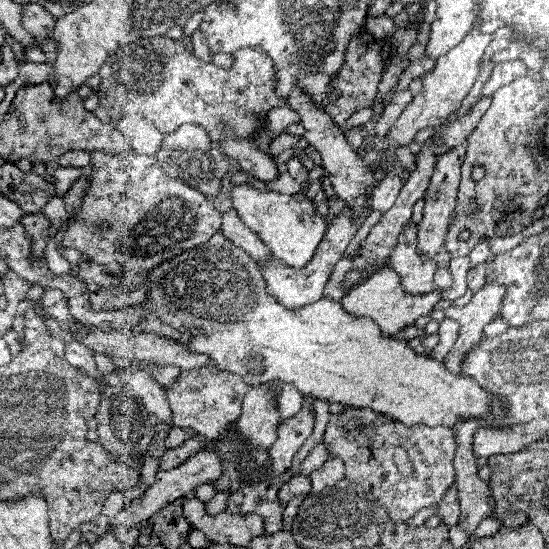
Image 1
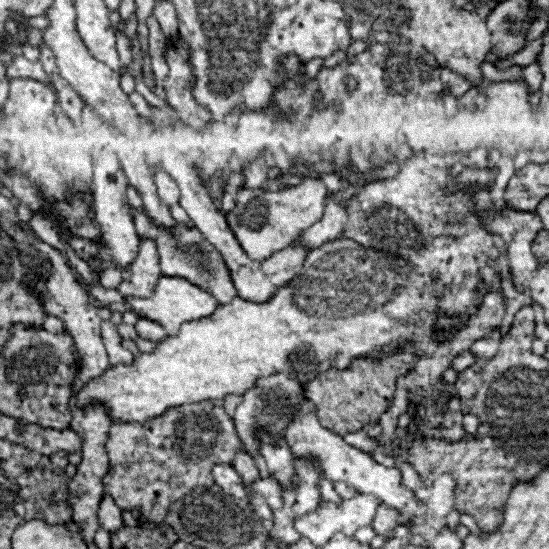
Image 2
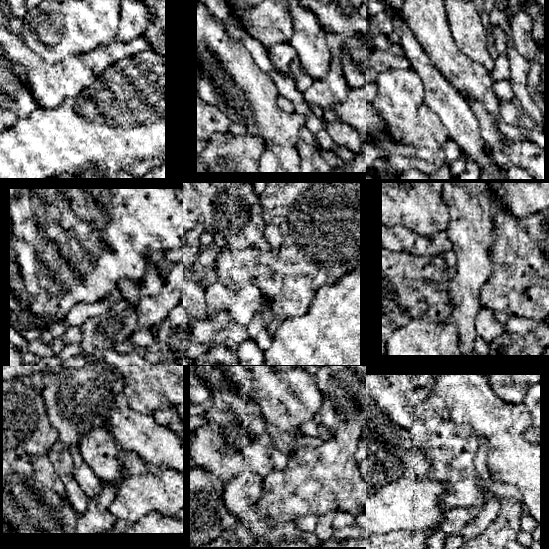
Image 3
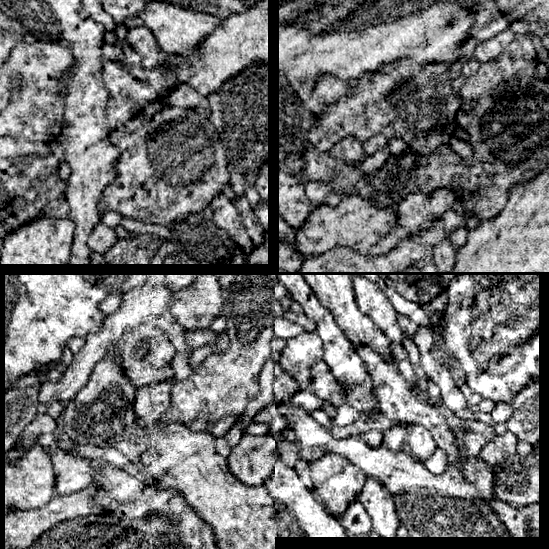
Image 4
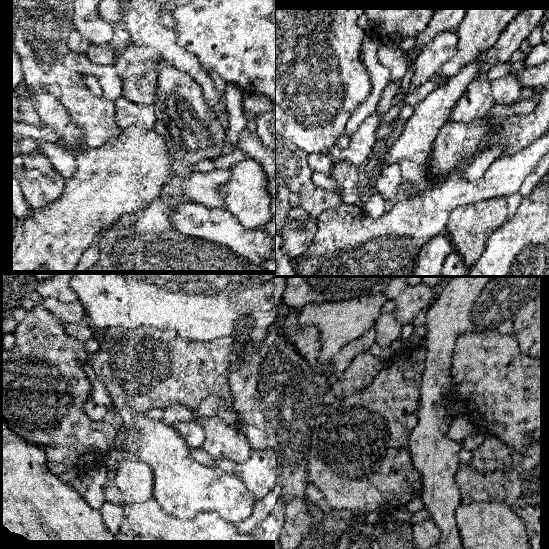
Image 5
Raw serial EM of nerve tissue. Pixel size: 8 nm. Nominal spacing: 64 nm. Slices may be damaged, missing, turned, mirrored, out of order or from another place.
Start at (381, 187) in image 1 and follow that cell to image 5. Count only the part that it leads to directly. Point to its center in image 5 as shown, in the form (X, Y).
(389, 184)

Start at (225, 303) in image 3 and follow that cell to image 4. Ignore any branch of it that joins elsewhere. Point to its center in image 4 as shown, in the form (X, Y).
(414, 213)

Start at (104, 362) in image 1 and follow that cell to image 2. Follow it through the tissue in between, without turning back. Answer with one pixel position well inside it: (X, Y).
(466, 359)

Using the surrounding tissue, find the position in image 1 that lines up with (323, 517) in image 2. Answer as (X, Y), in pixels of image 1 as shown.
(232, 517)

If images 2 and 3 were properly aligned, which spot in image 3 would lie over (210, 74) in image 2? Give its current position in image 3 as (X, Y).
(44, 263)

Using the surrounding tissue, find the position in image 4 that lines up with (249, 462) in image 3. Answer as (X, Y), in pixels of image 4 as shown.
(156, 373)

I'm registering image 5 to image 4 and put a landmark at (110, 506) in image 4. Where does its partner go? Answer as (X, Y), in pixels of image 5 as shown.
(181, 227)

